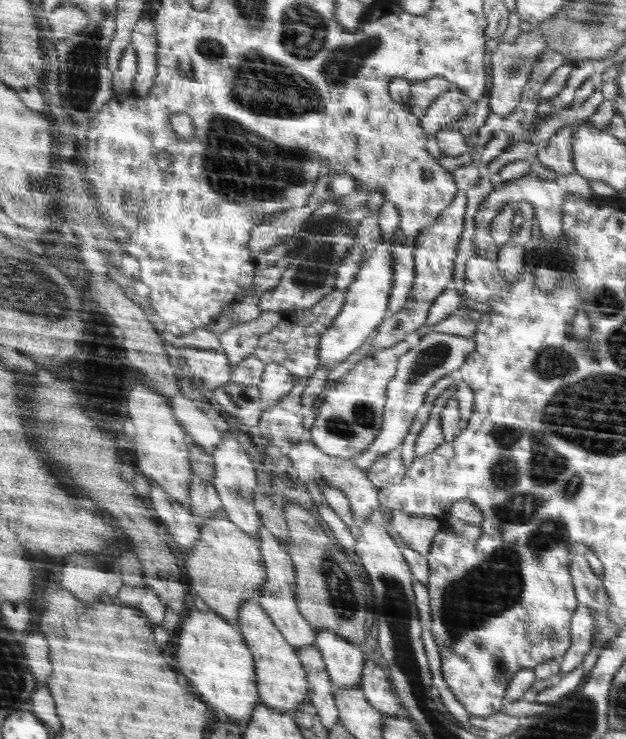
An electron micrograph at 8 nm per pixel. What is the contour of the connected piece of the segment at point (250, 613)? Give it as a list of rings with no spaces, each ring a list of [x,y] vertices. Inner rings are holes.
[[[259,600],[246,601],[245,606],[241,608],[239,619],[241,622],[238,626],[241,629],[241,633],[245,637],[248,647],[253,653],[254,661],[256,662],[258,689],[261,702],[278,712],[291,713],[291,710],[295,706],[307,702],[306,698],[309,691],[308,681],[306,680],[306,671],[303,669],[302,664],[298,659],[297,649],[285,639],[277,626],[273,624],[269,614],[261,608]]]

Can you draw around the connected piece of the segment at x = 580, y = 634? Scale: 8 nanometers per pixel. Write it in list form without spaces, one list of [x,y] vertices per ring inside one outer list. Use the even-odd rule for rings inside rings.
[[[582,604],[577,612],[573,615],[573,628],[571,629],[571,636],[573,637],[573,644],[570,645],[568,651],[559,659],[561,666],[559,675],[564,677],[568,672],[576,669],[579,665],[583,667],[584,682],[590,678],[592,668],[596,665],[599,654],[603,651],[603,648],[594,648],[593,635],[594,635],[594,616],[593,610],[590,610],[588,606]]]

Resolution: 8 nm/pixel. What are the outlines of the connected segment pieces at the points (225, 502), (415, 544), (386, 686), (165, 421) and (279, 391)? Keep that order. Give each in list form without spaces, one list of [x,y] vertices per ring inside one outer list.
[[[224,436],[222,442],[214,448],[213,452],[216,475],[212,483],[221,500],[223,514],[245,533],[249,533],[257,541],[260,540],[261,519],[259,512],[256,512],[256,505],[252,506],[252,494],[254,494],[254,486],[256,486],[256,472],[254,472],[250,456],[240,448],[240,442],[232,436]]]
[[[391,511],[390,523],[406,546],[423,556],[428,554],[432,539],[441,529],[435,517],[409,515],[402,511]]]
[[[366,655],[364,660],[364,672],[360,687],[374,708],[377,708],[384,716],[401,716],[404,711],[399,701],[392,693],[392,685],[386,671],[373,662],[373,658]]]
[[[142,382],[134,386],[128,408],[138,426],[140,466],[150,478],[154,478],[156,483],[161,484],[172,498],[193,513],[188,504],[188,486],[190,486],[192,472],[190,472],[190,460],[188,460],[188,450],[186,450],[192,444],[192,438],[176,422],[166,398]]]
[[[268,364],[260,382],[260,394],[262,400],[266,400],[270,406],[274,406],[282,396],[286,396],[294,386],[294,376],[289,369],[278,364]]]

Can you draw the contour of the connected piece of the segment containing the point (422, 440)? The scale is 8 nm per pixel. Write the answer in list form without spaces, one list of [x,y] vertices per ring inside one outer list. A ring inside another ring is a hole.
[[[458,379],[438,397],[438,400],[436,400],[434,409],[432,409],[432,414],[430,414],[430,420],[424,424],[422,432],[418,433],[414,447],[416,457],[426,456],[426,454],[430,454],[434,448],[445,443],[444,437],[442,436],[442,430],[440,430],[440,412],[444,409],[446,401],[454,396],[457,391],[457,383]]]

